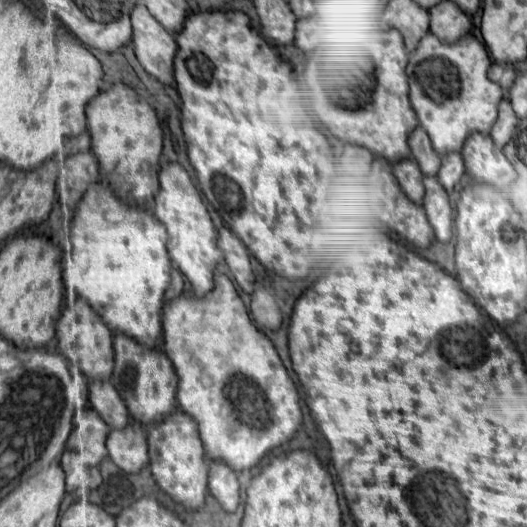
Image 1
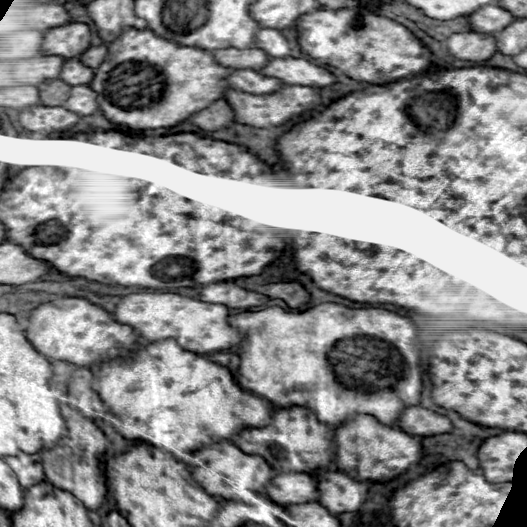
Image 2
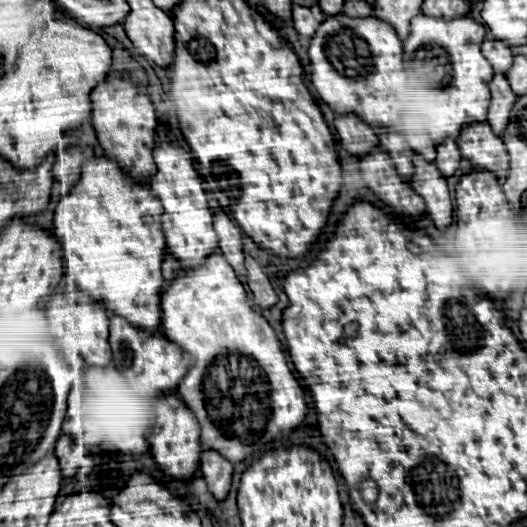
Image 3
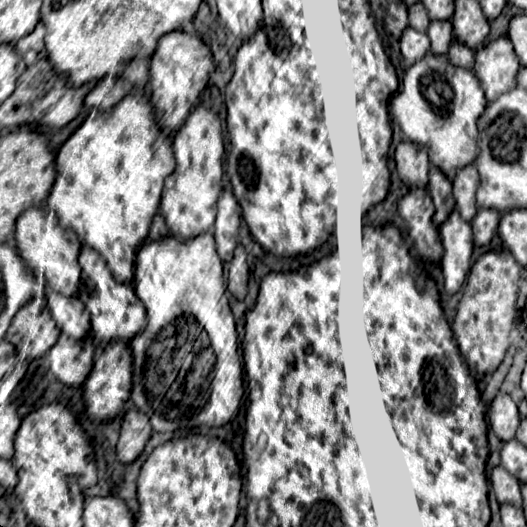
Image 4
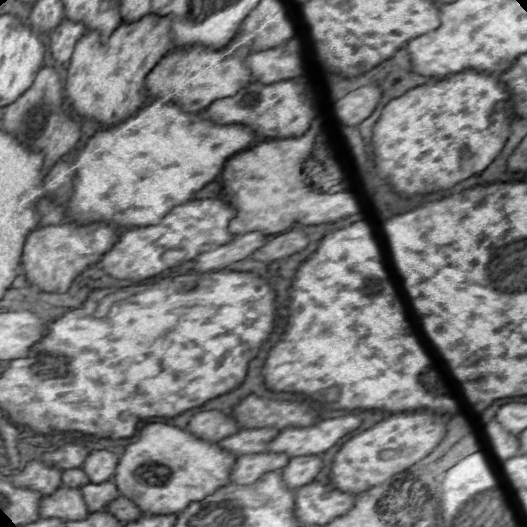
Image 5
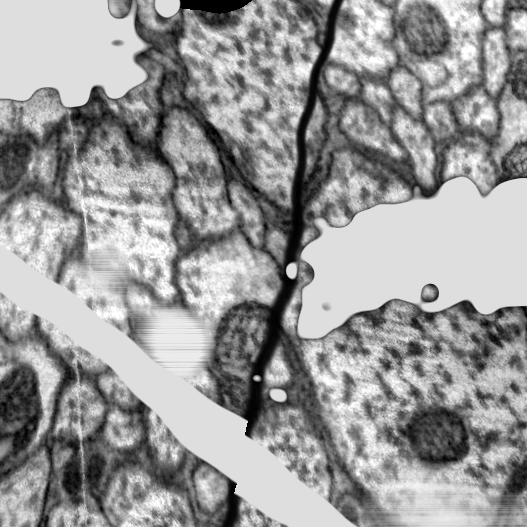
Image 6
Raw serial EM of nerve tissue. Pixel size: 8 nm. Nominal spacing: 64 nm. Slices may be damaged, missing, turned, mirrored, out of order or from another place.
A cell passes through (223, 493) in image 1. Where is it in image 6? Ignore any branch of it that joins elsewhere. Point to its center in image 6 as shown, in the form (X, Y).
(211, 485)

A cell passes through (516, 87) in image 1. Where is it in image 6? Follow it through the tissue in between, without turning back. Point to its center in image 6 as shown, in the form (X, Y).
(522, 29)

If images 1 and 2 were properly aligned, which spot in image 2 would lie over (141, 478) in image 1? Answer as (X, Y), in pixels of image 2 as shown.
(383, 496)

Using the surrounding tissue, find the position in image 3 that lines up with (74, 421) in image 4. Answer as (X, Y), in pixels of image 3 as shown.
(157, 477)

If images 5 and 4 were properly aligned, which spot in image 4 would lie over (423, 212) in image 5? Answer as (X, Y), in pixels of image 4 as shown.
(254, 452)

